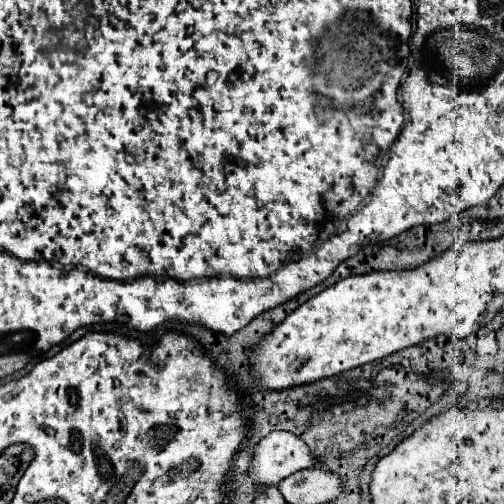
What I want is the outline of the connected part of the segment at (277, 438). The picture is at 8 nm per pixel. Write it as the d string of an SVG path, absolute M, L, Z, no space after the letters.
M274 431L256 447L250 473L258 483L276 485L284 477L316 465L318 457L302 439L286 431Z

